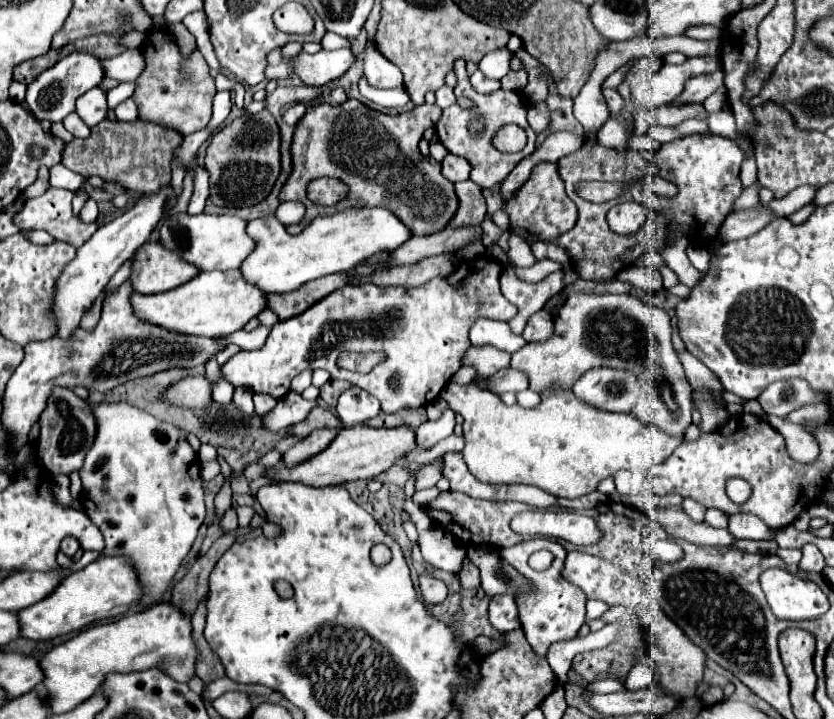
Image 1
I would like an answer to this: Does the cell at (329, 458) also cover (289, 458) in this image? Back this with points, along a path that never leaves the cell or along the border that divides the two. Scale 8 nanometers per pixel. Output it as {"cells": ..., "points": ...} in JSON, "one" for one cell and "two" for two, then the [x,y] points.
{"cells":"two","points":[[281,465],[295,467],[300,465],[300,463],[305,463],[308,459],[314,458],[314,455],[318,455],[318,453],[327,449],[334,440]]}

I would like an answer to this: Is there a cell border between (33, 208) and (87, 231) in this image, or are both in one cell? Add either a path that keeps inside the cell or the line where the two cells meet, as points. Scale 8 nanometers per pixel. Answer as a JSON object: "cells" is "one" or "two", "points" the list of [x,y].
{"cells":"one","points":[[44,221]]}

